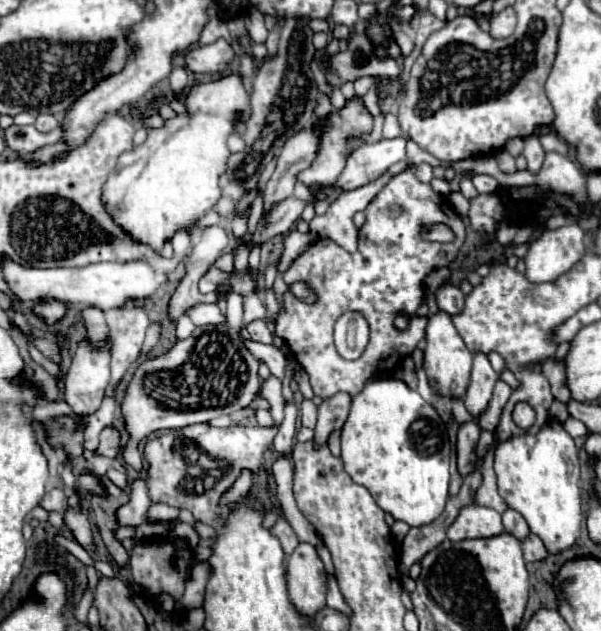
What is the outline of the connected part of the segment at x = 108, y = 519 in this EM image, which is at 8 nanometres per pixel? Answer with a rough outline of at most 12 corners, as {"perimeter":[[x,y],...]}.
{"perimeter":[[106,475],[104,497],[90,497],[90,515],[114,561],[124,567],[128,553],[116,539],[116,511],[128,493]]}

